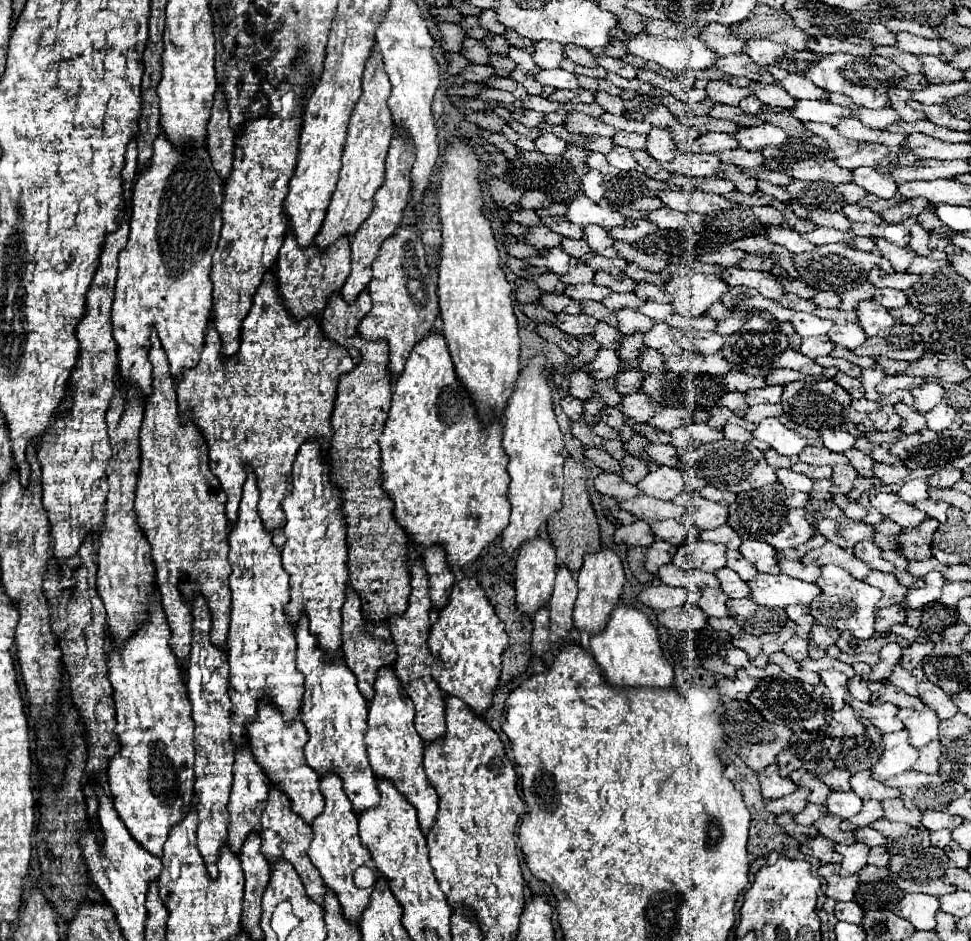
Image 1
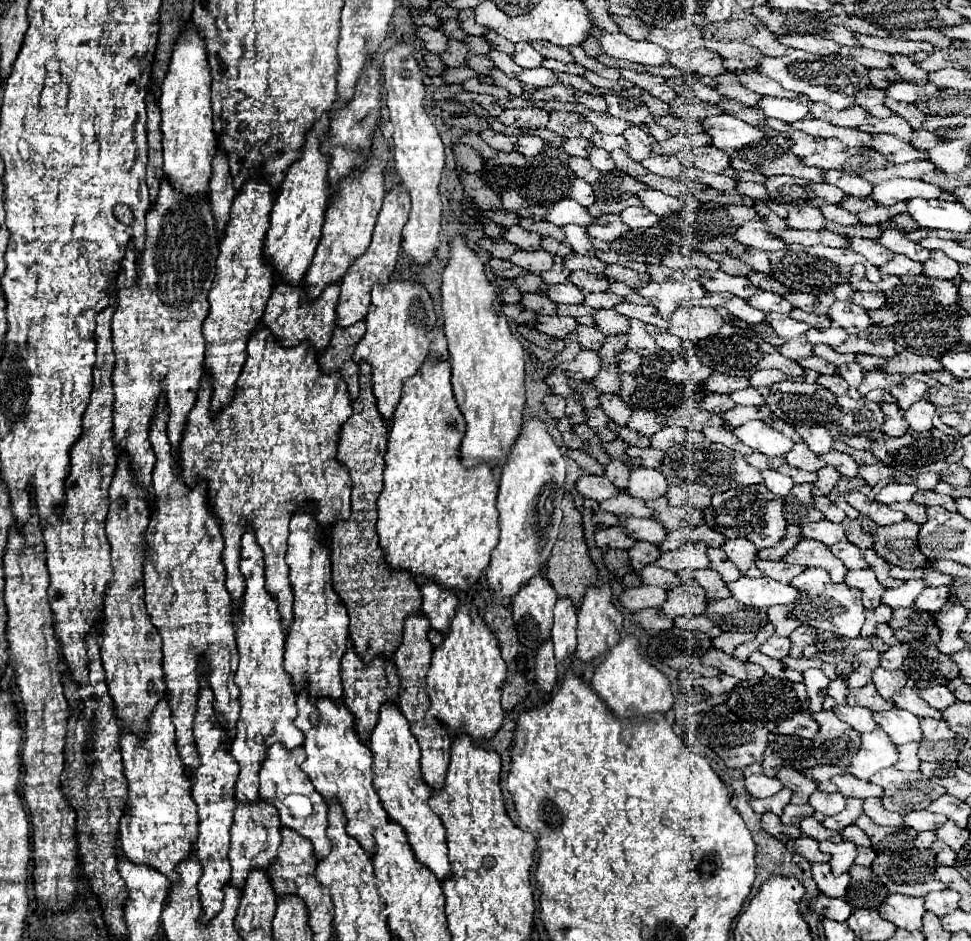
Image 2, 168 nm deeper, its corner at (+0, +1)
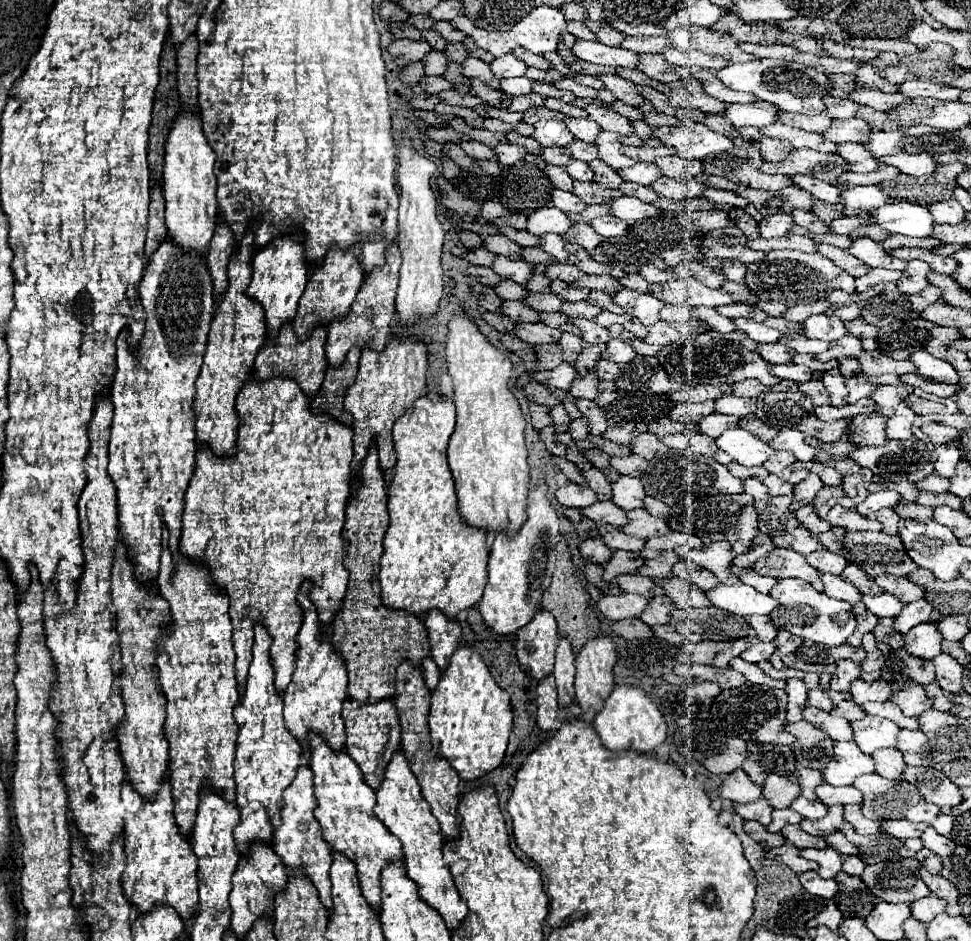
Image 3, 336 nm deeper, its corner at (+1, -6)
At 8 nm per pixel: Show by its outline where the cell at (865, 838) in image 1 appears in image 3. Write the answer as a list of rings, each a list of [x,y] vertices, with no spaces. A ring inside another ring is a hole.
[[[833,832],[825,840],[827,840],[827,846],[837,848],[841,854],[857,854],[859,852],[859,848],[855,844],[851,844],[843,832]]]

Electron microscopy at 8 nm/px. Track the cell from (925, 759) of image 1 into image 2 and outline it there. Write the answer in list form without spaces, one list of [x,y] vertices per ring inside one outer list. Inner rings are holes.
[[[906,743],[906,745],[900,745],[898,747],[898,761],[896,761],[896,769],[902,769],[902,771],[918,771],[920,767],[920,759],[916,757],[916,751],[918,751],[918,743]]]

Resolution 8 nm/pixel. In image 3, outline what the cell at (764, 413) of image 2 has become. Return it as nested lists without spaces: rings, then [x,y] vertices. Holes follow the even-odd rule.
[[[711,414],[705,420],[699,422],[699,432],[711,436],[711,438],[719,438],[725,430],[739,426],[741,418],[735,416],[723,416],[723,414]]]

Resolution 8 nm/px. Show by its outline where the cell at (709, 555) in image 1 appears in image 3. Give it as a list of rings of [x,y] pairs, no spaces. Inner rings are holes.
[[[663,552],[655,560],[645,560],[645,564],[637,572],[643,576],[651,576],[651,578],[669,578],[673,576],[673,564],[677,560],[679,560],[677,552]]]

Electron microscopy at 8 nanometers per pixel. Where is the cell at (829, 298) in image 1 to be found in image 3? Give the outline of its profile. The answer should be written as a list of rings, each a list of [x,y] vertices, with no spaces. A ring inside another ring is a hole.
[[[767,300],[767,302],[759,302],[757,308],[761,308],[767,316],[783,316],[789,306],[783,304],[783,302],[771,302],[771,300]]]

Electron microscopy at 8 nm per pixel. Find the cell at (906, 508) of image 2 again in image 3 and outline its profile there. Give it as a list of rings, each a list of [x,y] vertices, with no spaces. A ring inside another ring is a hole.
[[[883,508],[883,510],[877,510],[875,514],[871,514],[869,518],[875,518],[875,520],[879,520],[879,522],[883,522],[883,530],[881,532],[885,532],[885,534],[897,534],[897,526],[899,526],[899,514],[897,512],[893,512],[891,508],[887,510],[887,508]]]

